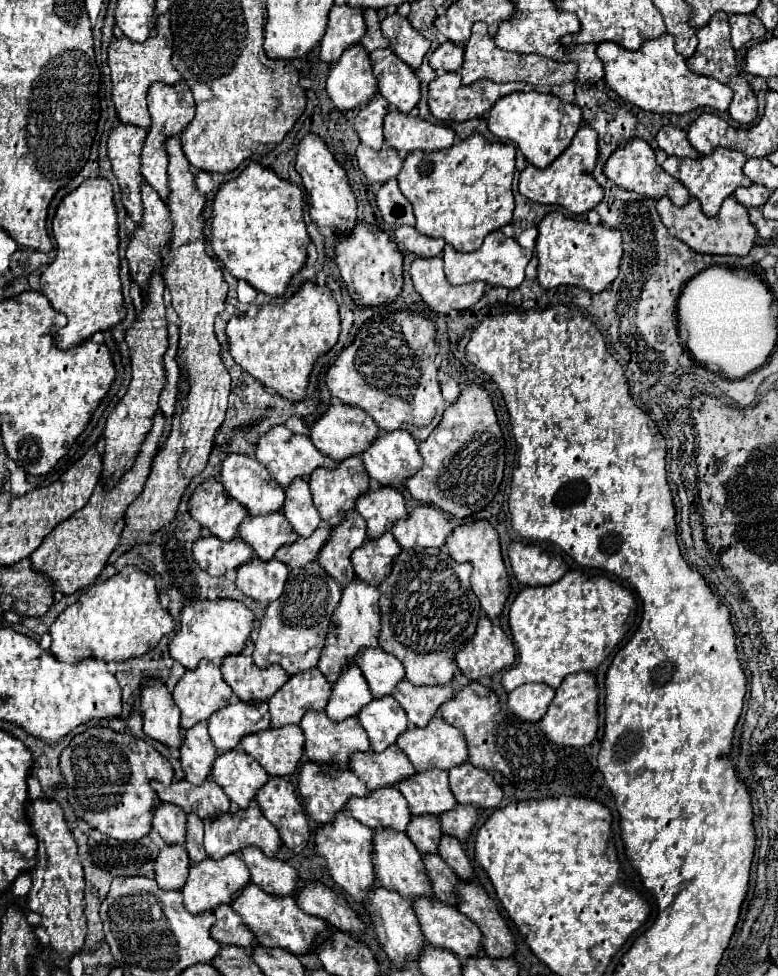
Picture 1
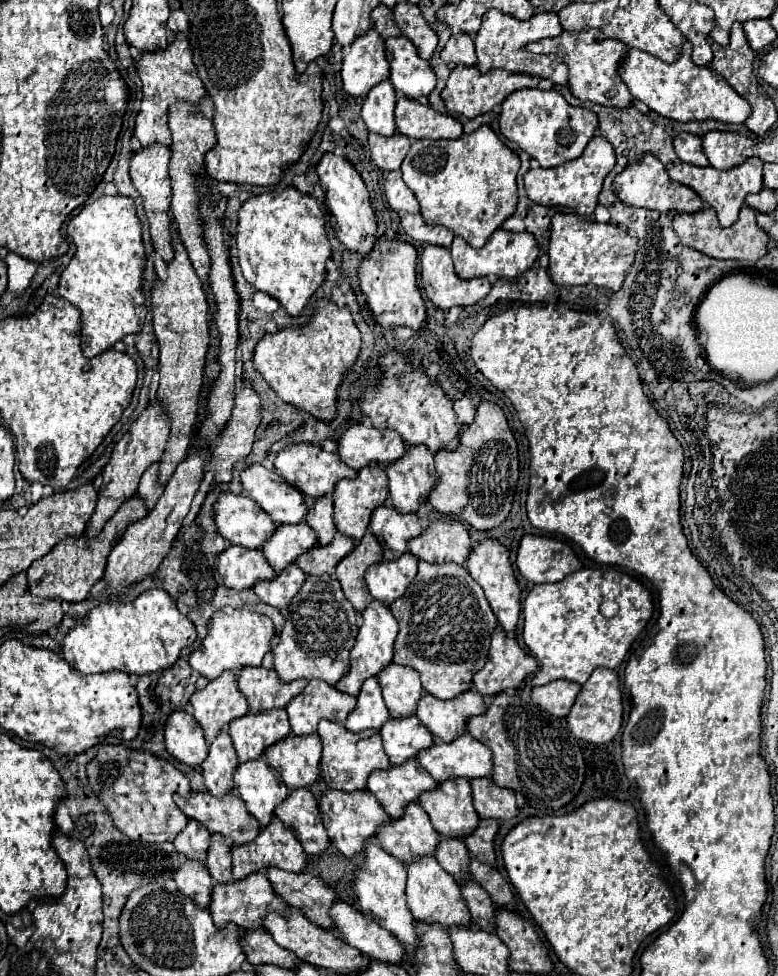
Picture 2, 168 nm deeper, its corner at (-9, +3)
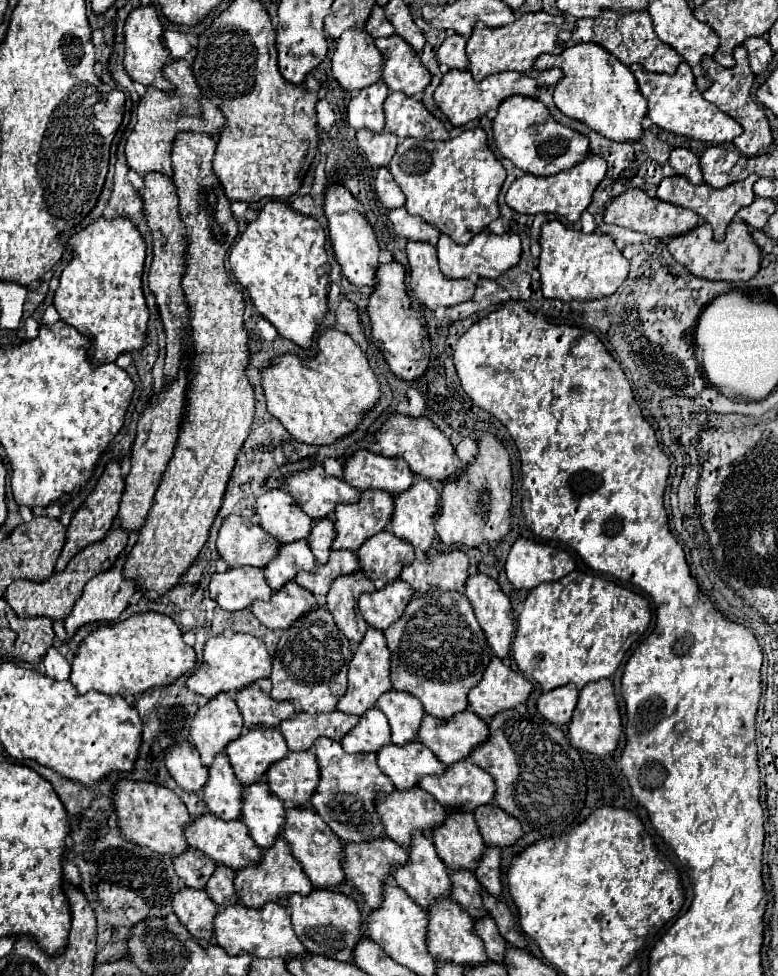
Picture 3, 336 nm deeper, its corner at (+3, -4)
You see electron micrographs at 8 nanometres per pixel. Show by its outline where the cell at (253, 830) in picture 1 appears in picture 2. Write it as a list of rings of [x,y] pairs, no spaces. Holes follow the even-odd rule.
[[[274,817],[272,823],[268,827],[264,827],[258,835],[258,839],[254,839],[254,843],[248,843],[246,847],[232,847],[232,859],[234,859],[234,879],[246,879],[250,873],[256,871],[266,871],[268,867],[278,867],[284,871],[292,871],[292,873],[302,873],[306,869],[306,859],[308,855],[304,853],[302,845],[298,843],[296,835],[278,819]]]

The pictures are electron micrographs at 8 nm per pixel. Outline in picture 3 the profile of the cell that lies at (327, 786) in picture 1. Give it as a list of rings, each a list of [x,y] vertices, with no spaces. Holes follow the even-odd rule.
[[[388,836],[378,838],[374,842],[344,842],[344,858],[342,858],[342,872],[346,876],[346,882],[354,884],[360,894],[364,896],[364,902],[374,908],[380,904],[380,894],[382,894],[382,886],[386,882],[390,882],[390,866],[394,864],[402,864],[406,862],[406,850],[402,846],[398,846],[394,840],[390,840]]]

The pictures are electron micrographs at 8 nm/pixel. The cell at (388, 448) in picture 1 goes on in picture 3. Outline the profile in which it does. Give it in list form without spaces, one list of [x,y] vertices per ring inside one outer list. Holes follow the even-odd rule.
[[[416,478],[410,490],[404,490],[402,494],[398,494],[398,498],[394,498],[394,518],[390,518],[390,526],[386,528],[398,538],[410,542],[414,548],[426,552],[432,548],[432,542],[436,538],[432,522],[434,522],[434,514],[438,512],[438,504],[440,504],[440,492],[436,490],[436,486],[426,478]]]

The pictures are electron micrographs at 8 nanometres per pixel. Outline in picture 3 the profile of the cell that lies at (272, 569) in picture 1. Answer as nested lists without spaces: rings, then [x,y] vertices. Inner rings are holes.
[[[286,582],[284,590],[274,592],[274,598],[270,598],[270,602],[254,602],[250,610],[264,626],[276,630],[276,628],[288,628],[316,602],[318,602],[316,596],[310,594],[308,590],[302,590],[302,586],[298,586],[296,582]]]

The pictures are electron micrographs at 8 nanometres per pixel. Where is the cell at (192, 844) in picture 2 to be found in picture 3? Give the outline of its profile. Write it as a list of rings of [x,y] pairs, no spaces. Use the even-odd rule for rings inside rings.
[[[186,848],[182,854],[172,858],[174,862],[174,870],[180,876],[180,880],[186,886],[204,890],[208,878],[212,876],[216,864],[212,860],[206,860],[206,856],[202,854],[202,850],[194,850],[194,848]]]

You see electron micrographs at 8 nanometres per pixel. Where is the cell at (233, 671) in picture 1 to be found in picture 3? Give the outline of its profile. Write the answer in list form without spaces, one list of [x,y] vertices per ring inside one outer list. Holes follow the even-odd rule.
[[[258,684],[246,686],[238,690],[236,704],[244,718],[246,728],[254,726],[278,726],[282,720],[292,718],[296,708],[292,702],[276,702],[268,694],[264,694]]]

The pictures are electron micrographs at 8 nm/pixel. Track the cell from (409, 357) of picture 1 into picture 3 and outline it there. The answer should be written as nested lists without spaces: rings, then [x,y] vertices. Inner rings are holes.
[[[392,412],[392,416],[376,432],[376,442],[382,448],[384,456],[402,456],[410,464],[410,470],[414,474],[430,482],[444,482],[452,474],[458,474],[462,466],[446,434],[440,428],[436,428],[436,424],[426,416],[414,418],[402,412]]]

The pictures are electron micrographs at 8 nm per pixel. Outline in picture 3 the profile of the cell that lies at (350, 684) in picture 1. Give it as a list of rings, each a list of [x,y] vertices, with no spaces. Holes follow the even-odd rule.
[[[370,708],[340,744],[348,754],[378,752],[382,746],[390,744],[390,726],[386,716],[378,708]]]

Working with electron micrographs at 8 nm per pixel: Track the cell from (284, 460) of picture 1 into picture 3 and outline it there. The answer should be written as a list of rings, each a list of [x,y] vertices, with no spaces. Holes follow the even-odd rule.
[[[312,464],[284,478],[284,488],[314,520],[334,512],[340,502],[358,502],[360,494],[336,476],[328,476],[320,464]]]

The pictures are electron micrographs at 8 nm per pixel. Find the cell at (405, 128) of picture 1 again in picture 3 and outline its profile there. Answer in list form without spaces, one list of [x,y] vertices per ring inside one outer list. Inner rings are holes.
[[[390,94],[384,102],[386,128],[396,134],[400,140],[418,138],[418,140],[448,140],[444,124],[434,118],[422,102],[406,98],[406,94]]]

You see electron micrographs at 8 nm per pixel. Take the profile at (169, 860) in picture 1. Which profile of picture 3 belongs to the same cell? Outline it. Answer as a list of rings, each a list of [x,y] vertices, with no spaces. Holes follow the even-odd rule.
[[[184,886],[178,890],[178,894],[172,898],[172,908],[178,916],[178,920],[188,928],[190,934],[196,938],[212,940],[212,918],[218,910],[214,902],[210,902],[208,894],[204,890],[194,890],[190,886]]]

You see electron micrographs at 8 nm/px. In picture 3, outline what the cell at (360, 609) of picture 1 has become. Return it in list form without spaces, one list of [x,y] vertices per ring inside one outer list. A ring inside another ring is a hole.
[[[372,626],[366,630],[362,642],[358,644],[352,660],[350,660],[350,670],[348,670],[348,690],[346,694],[338,700],[338,710],[346,714],[356,714],[362,716],[368,708],[372,708],[378,700],[378,696],[386,690],[390,690],[390,650],[386,646],[384,632],[372,630]]]

